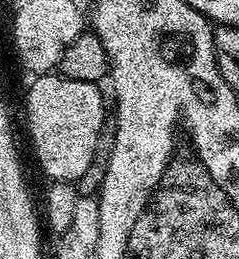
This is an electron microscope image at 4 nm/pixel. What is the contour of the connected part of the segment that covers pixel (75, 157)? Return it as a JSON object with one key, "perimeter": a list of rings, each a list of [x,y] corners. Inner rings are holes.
{"perimeter":[[[60,73],[39,74],[26,91],[26,127],[30,130],[30,143],[38,158],[38,167],[50,181],[74,183],[88,170],[93,157],[100,150],[98,138],[106,123],[106,99],[102,87],[88,81],[72,81]]]}

